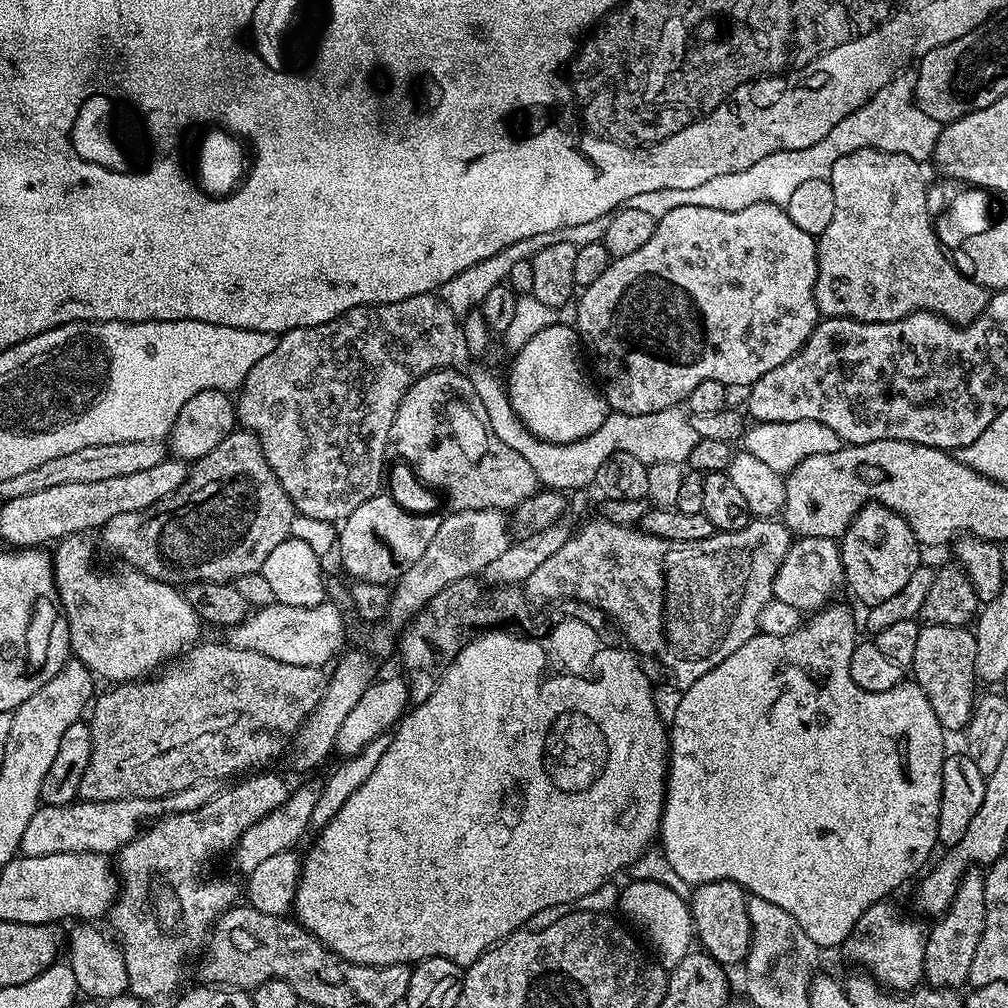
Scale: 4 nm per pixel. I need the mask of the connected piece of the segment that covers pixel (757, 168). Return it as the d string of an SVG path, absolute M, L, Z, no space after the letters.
M901 70L890 82L886 82L886 86L882 86L882 90L878 90L878 94L874 94L874 98L858 106L854 114L846 114L846 118L842 118L842 122L838 122L838 126L834 126L834 130L830 130L826 138L814 142L814 146L806 146L802 150L782 150L774 154L766 154L766 158L754 162L754 166L746 166L746 170L718 174L718 178L709 178L707 182L701 182L699 186L693 186L690 190L649 190L647 194L634 194L634 198L628 200L627 207L643 210L645 214L650 214L658 221L666 214L670 214L670 210L678 210L678 206L710 206L714 210L746 210L746 206L754 206L758 202L786 206L800 183L807 182L809 178L829 179L834 162L838 162L838 158L846 158L846 154L854 154L854 150L873 148L883 152L906 154L921 162L931 161L942 124L919 109L916 104L915 88L916 72Z

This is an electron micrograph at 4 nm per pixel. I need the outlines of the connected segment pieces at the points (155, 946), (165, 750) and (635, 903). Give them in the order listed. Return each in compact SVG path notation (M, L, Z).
M260 770L237 779L233 788L228 788L225 792L224 789L217 791L212 800L196 810L161 817L148 824L119 851L118 876L122 887L116 903L112 905L110 921L112 920L113 930L120 935L119 943L123 945L128 992L137 1000L151 1002L155 996L164 996L167 992L174 991L184 976L184 963L187 962L188 955L207 941L221 912L237 907L239 900L236 899L239 896L241 899L242 896L241 885L239 888L232 880L200 880L200 875L204 872L203 864L207 860L214 859L219 852L227 853L235 848L242 834L250 830L250 826L288 801L290 785L282 777L268 771L272 770Z
M221 642L221 644L204 643L199 643L187 653L186 659L180 662L185 662L185 664L177 663L172 666L177 666L177 668L169 667L167 670L161 671L155 678L130 680L126 684L109 687L107 689L109 692L104 692L101 696L99 693L95 697L94 703L90 708L90 716L92 712L92 720L90 719L90 727L92 729L90 766L86 766L86 774L82 774L82 786L80 787L80 796L85 801L130 799L132 796L142 799L154 799L194 786L201 780L220 782L223 776L236 778L249 770L256 770L261 766L271 765L268 763L275 756L282 755L284 747L286 749L289 747L290 741L303 726L308 715L315 710L320 699L323 698L326 676L325 673L322 674L323 671L320 668L315 668L314 666L290 666L290 662L278 662L274 658L268 658L266 654L258 654L254 650L246 650L245 648L236 648L233 644L227 642Z
M632 880L620 888L618 908L619 911L624 911L623 919L643 937L646 944L648 939L647 947L651 955L666 970L676 968L678 962L682 962L682 958L686 958L693 951L694 931L689 901L674 894L670 886L662 886L662 882L657 880Z

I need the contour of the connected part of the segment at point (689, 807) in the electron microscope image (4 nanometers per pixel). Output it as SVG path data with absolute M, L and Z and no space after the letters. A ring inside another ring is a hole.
M829 603L819 612L811 613L790 634L758 634L750 638L746 646L738 646L730 658L718 662L718 666L702 674L698 682L679 693L676 713L672 720L670 716L668 790L664 797L658 837L666 862L674 866L674 874L678 874L682 882L697 886L732 880L740 884L746 893L766 898L766 902L774 902L774 906L782 906L782 910L786 910L786 914L790 914L790 918L806 930L806 935L821 950L839 949L850 930L854 930L854 922L858 922L870 906L880 900L888 900L895 888L902 887L929 863L928 855L938 848L938 810L946 755L944 728L938 722L926 694L916 683L902 682L885 692L867 692L848 678L848 659L858 643L856 624L851 610L836 603Z

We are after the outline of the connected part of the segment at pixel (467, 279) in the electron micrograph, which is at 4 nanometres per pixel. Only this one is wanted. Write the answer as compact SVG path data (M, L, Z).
M603 216L602 218L594 218L594 222L582 222L578 226L566 226L546 234L534 234L530 238L522 238L518 242L498 250L498 254L490 254L490 258L486 258L466 270L462 270L462 274L450 278L450 282L446 282L438 290L438 295L440 299L446 302L446 306L450 306L450 310L457 318L463 318L469 312L479 309L482 298L486 296L487 291L493 286L498 286L507 281L510 269L518 262L531 260L534 254L538 254L538 250L546 250L546 246L552 242L570 242L576 248L601 243L606 234L607 225L608 216Z

